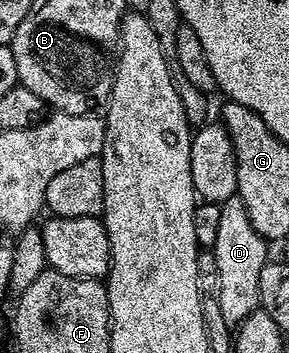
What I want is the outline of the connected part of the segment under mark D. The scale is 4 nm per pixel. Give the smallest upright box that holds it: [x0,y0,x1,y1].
[211,196,270,327]

